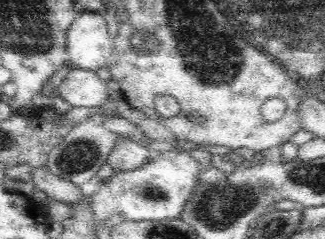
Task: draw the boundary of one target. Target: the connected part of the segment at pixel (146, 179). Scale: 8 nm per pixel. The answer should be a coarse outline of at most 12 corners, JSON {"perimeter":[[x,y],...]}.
{"perimeter":[[164,151],[89,197],[97,223],[180,217],[201,167]]}

